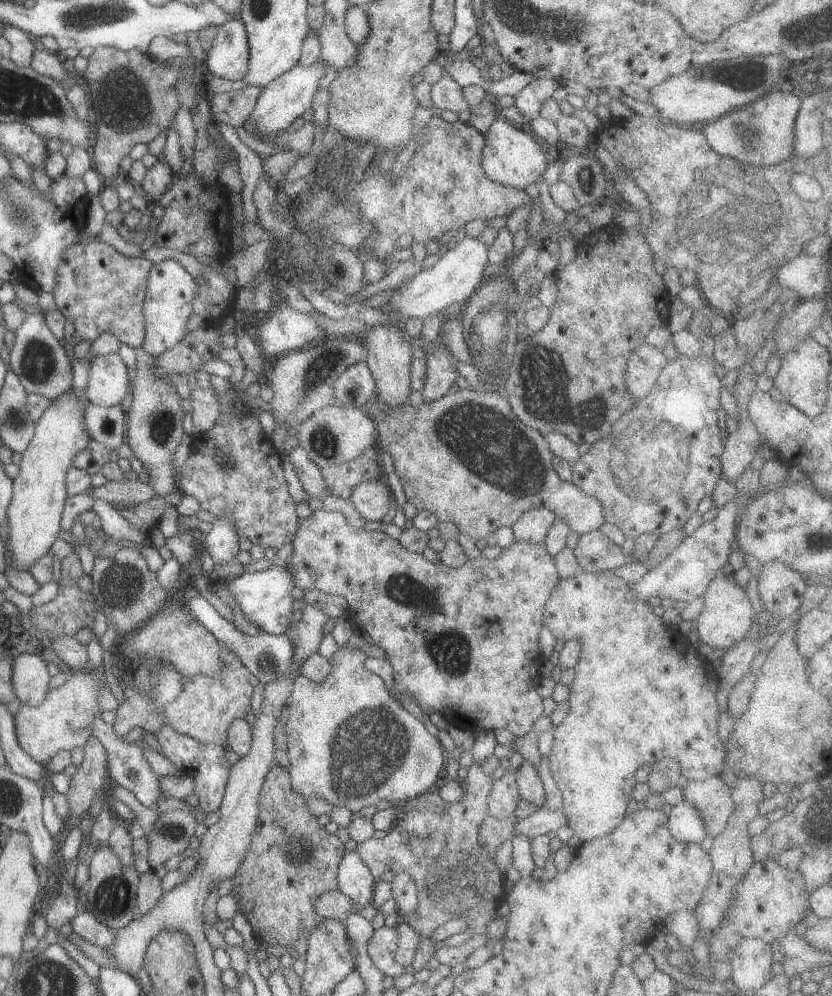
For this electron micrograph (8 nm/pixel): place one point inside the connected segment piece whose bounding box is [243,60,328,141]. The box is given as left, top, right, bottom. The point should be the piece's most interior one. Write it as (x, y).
(287, 96)

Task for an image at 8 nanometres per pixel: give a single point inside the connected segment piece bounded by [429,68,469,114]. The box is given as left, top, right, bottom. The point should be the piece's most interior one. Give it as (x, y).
(444, 94)

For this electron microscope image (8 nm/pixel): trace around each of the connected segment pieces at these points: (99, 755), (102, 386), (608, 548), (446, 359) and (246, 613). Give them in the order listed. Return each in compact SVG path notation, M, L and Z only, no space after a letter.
M91 735L82 746L82 761L70 776L67 790L64 792L68 816L83 817L95 800L96 793L108 777L106 752L97 739Z
M117 352L95 357L88 365L84 388L88 402L102 407L119 405L129 383L127 369Z
M599 529L578 535L572 553L579 568L584 572L611 572L621 565L644 562L631 553L621 553L620 546L612 543Z
M441 345L434 346L434 352L425 358L426 379L420 390L425 402L437 400L445 395L458 375L454 358Z
M276 562L269 568L260 571L243 571L241 575L233 577L225 584L219 585L219 587L227 589L230 596L234 598L235 604L239 606L245 620L259 628L263 633L283 634L294 620L295 614L291 613L293 600L289 596L289 591L294 586L292 585L292 576L284 564Z

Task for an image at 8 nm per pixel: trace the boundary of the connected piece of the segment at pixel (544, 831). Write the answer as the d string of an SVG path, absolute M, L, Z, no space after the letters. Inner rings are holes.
M543 806L530 812L525 818L516 820L512 828L513 835L532 839L535 835L547 835L566 824L565 815L560 809L548 811Z

